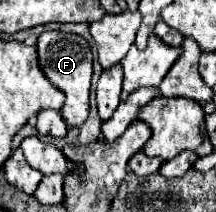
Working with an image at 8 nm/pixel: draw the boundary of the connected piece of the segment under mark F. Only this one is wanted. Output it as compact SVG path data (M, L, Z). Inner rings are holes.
M48 30L38 36L36 50L38 50L38 64L44 76L66 96L64 108L60 112L64 122L68 124L68 128L78 128L88 118L88 94L90 94L90 80L92 80L90 44L78 34Z

